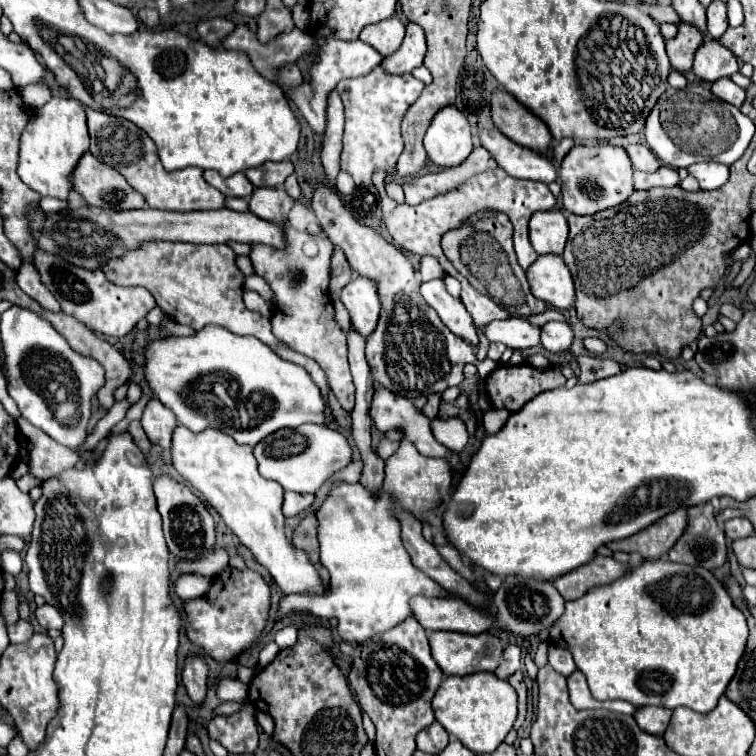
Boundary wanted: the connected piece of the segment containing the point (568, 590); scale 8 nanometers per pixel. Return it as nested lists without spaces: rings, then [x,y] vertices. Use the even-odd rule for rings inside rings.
[[[596,554],[588,564],[582,564],[580,568],[576,568],[576,572],[566,572],[564,576],[558,576],[558,580],[552,580],[552,584],[558,588],[564,600],[576,600],[590,588],[616,580],[626,570],[628,564],[618,564],[614,558]]]

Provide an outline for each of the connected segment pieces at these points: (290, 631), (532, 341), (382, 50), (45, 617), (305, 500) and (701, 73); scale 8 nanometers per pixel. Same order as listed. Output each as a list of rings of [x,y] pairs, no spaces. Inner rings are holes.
[[[288,624],[288,626],[280,628],[280,630],[276,632],[276,644],[278,644],[280,648],[288,648],[288,646],[296,644],[296,626],[294,626],[294,624]]]
[[[492,320],[484,328],[476,328],[490,342],[502,342],[514,350],[528,350],[540,344],[540,326],[532,326],[526,320]]]
[[[396,16],[378,24],[370,24],[360,32],[360,40],[372,46],[383,57],[396,52],[402,44],[402,38],[404,38],[404,24]]]
[[[44,604],[44,606],[36,608],[34,614],[36,614],[36,620],[38,620],[40,628],[44,628],[44,630],[50,630],[50,628],[62,630],[62,616],[52,604]]]
[[[284,492],[284,504],[282,504],[282,512],[284,516],[296,516],[298,512],[308,510],[314,504],[316,496],[314,494],[296,494],[296,492]]]
[[[704,40],[704,44],[696,50],[692,70],[700,80],[716,82],[718,78],[738,72],[738,62],[734,54],[718,40]]]

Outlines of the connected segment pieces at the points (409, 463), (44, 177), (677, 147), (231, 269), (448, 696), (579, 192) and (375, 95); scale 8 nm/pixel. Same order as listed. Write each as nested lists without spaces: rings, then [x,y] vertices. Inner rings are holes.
[[[402,440],[394,456],[386,460],[386,478],[382,492],[372,496],[368,488],[360,482],[346,484],[340,482],[332,488],[328,500],[316,510],[318,518],[318,542],[320,560],[330,572],[330,592],[328,594],[305,596],[292,594],[285,596],[279,605],[279,613],[291,611],[312,612],[320,618],[336,618],[338,634],[350,644],[364,644],[378,632],[386,632],[396,624],[412,616],[408,600],[412,596],[432,596],[448,598],[452,594],[444,592],[440,584],[428,580],[404,552],[400,540],[400,520],[396,520],[396,506],[412,512],[422,524],[440,528],[444,512],[448,510],[448,500],[452,494],[452,472],[450,464],[442,458],[422,456],[410,442]]]
[[[54,96],[48,104],[44,104],[32,114],[32,120],[28,120],[20,136],[18,176],[28,188],[38,192],[40,196],[54,196],[66,200],[68,192],[72,190],[70,174],[78,158],[88,150],[88,146],[90,136],[86,128],[84,104],[76,98]]]
[[[692,82],[688,84],[684,90],[672,90],[668,88],[660,100],[656,102],[656,106],[652,108],[650,116],[646,118],[646,140],[648,140],[648,146],[650,150],[658,156],[658,160],[666,166],[672,166],[672,168],[686,168],[690,164],[696,164],[696,162],[720,162],[720,164],[734,164],[742,154],[744,150],[748,148],[750,144],[750,136],[754,136],[754,122],[744,116],[736,106],[728,104],[728,102],[722,102],[718,100],[706,82]]]
[[[150,240],[140,244],[134,250],[128,250],[124,256],[116,260],[108,260],[102,264],[102,272],[106,278],[118,286],[144,286],[156,298],[156,304],[162,312],[178,324],[186,324],[194,330],[200,330],[208,324],[218,324],[238,336],[254,336],[268,344],[272,352],[280,358],[300,364],[312,380],[322,390],[324,398],[328,396],[328,382],[322,368],[308,356],[292,352],[284,342],[276,340],[270,330],[270,320],[250,312],[242,302],[242,286],[244,274],[236,266],[236,254],[230,246],[218,244],[188,244],[188,242],[166,242],[166,240]]]
[[[476,672],[472,676],[444,678],[432,698],[432,710],[436,720],[446,728],[450,736],[460,740],[474,754],[492,752],[504,742],[516,720],[516,690],[496,678],[492,672]]]
[[[602,144],[602,146],[574,146],[560,166],[560,184],[562,184],[562,202],[564,210],[586,216],[600,210],[612,208],[628,200],[634,192],[632,180],[632,162],[624,148]]]
[[[376,66],[370,74],[352,78],[352,80],[340,80],[338,92],[346,108],[346,130],[344,130],[344,146],[340,156],[340,168],[348,172],[356,186],[370,186],[372,176],[376,170],[386,170],[388,174],[394,174],[396,160],[400,152],[404,150],[402,140],[402,118],[410,104],[418,100],[420,92],[424,90],[424,82],[414,78],[412,74],[390,74],[384,72],[382,66]]]

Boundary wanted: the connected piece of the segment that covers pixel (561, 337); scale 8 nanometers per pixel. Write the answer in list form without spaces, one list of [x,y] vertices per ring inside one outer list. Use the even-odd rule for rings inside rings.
[[[548,322],[542,326],[542,346],[548,352],[560,354],[570,348],[574,338],[572,328],[566,322]]]

